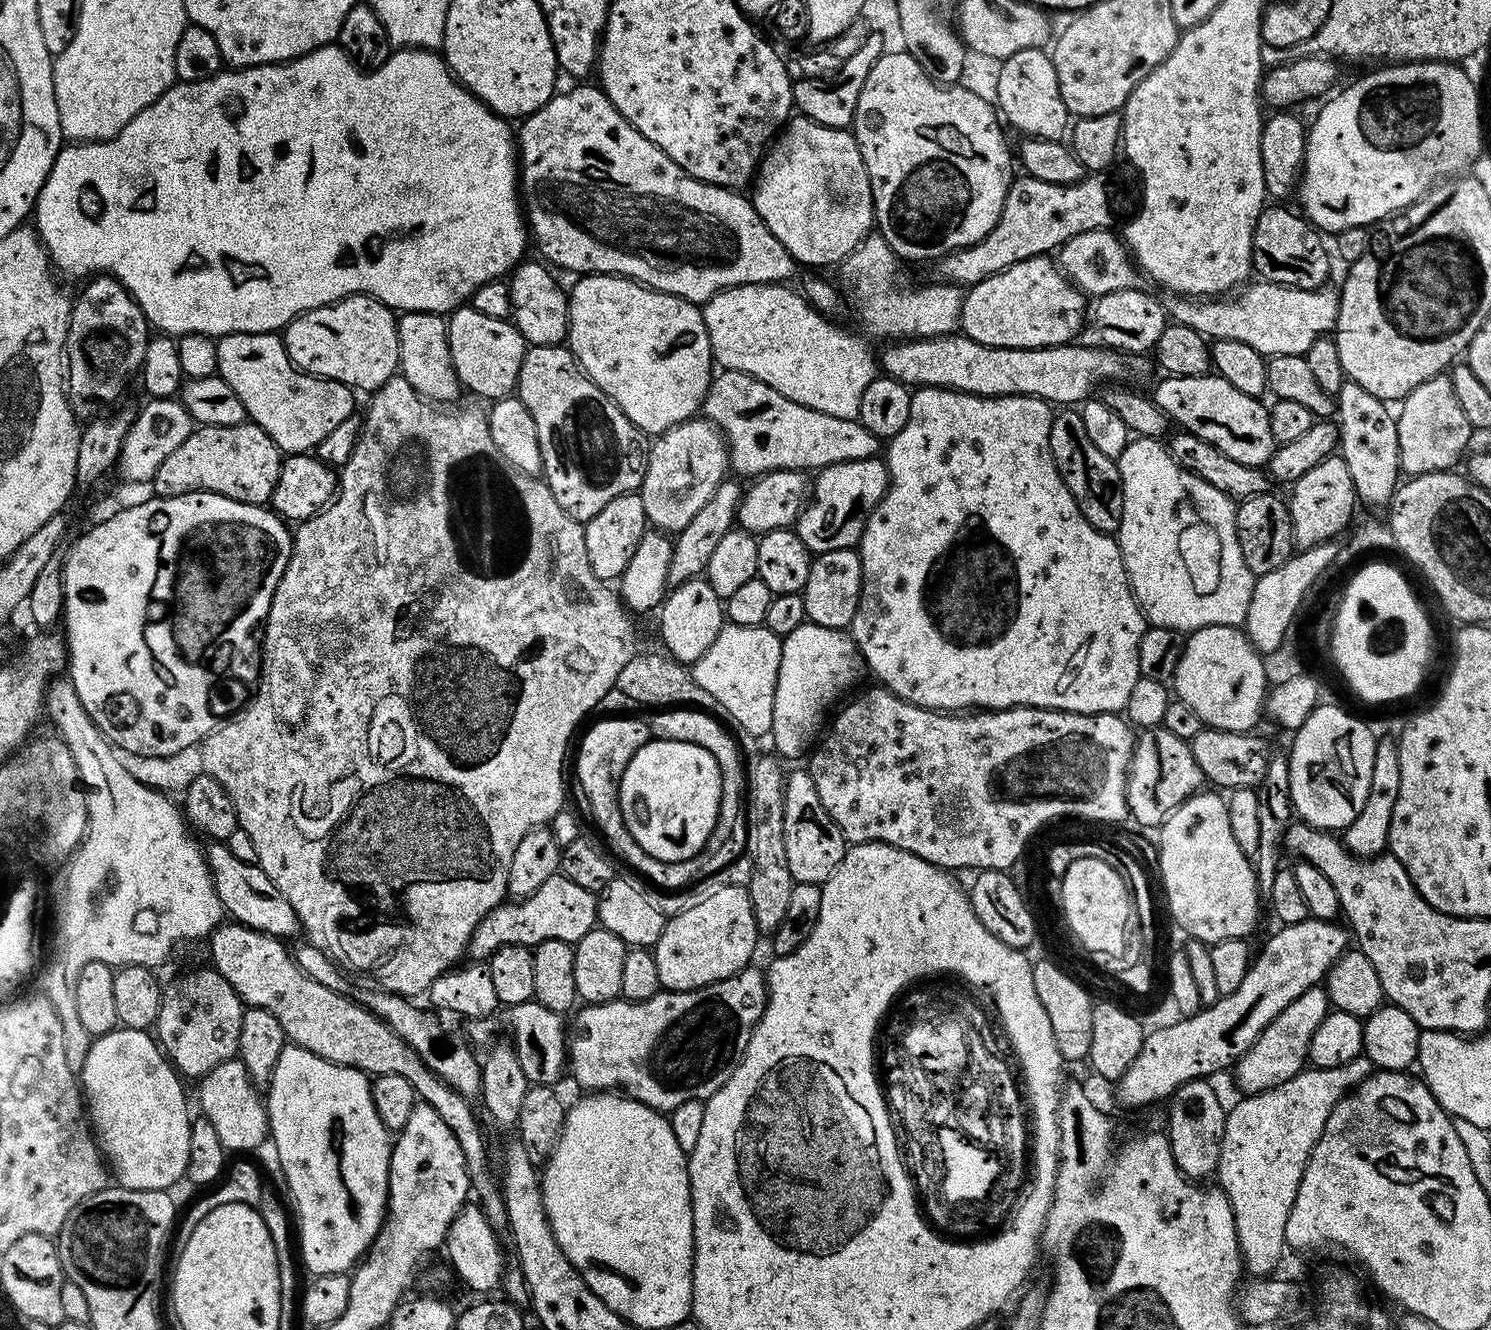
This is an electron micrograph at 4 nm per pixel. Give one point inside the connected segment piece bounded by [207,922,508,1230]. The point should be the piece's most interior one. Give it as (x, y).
(264, 975)

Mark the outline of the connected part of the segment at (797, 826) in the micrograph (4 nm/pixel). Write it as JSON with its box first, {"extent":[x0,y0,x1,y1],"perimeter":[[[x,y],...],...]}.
{"extent":[784,770,846,885],"perimeter":[[[806,770],[789,771],[784,782],[784,837],[786,862],[790,862],[790,874],[797,884],[823,885],[834,874],[846,851],[842,830],[826,814],[826,806],[822,806],[822,798],[814,790],[814,778]]]}

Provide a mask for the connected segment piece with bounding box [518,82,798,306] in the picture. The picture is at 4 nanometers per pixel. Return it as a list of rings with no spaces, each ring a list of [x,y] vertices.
[[[584,82],[581,88],[572,88],[569,92],[557,91],[552,99],[547,100],[537,112],[523,117],[521,128],[518,128],[518,192],[522,197],[522,212],[526,217],[526,224],[532,227],[532,236],[540,247],[543,259],[549,265],[557,264],[568,272],[575,274],[603,274],[606,276],[623,276],[654,288],[658,292],[665,292],[671,296],[681,296],[691,304],[703,306],[708,299],[727,288],[737,288],[743,284],[775,284],[791,281],[792,271],[798,268],[797,261],[791,254],[770,234],[766,222],[758,214],[747,195],[731,188],[720,188],[717,184],[703,184],[688,172],[683,172],[671,158],[654,142],[647,140],[642,133],[632,125],[622,114],[618,114],[616,107],[606,98],[603,88],[592,82]]]

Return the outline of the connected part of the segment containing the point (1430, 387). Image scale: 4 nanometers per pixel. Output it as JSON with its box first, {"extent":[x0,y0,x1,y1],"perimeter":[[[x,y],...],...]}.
{"extent":[1396,374,1474,477],"perimeter":[[[1441,374],[1422,382],[1409,396],[1404,397],[1399,408],[1396,425],[1401,473],[1414,477],[1431,472],[1447,472],[1455,469],[1460,459],[1465,459],[1464,451],[1472,440],[1474,429],[1458,402],[1451,375]]]}

